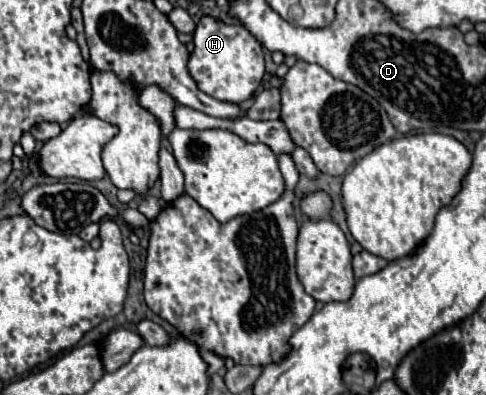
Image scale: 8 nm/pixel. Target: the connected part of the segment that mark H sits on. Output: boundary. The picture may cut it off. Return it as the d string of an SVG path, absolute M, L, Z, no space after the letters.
M204 16L194 30L194 54L188 60L188 70L198 88L216 100L240 104L254 96L264 76L264 54L258 40L240 24L222 24Z

